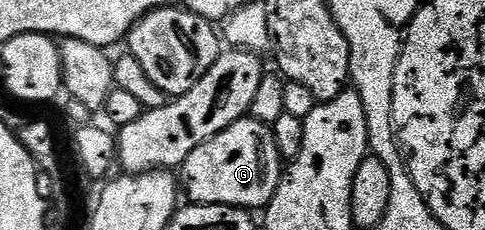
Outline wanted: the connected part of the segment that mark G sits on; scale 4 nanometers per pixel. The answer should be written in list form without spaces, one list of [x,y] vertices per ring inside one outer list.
[[[246,115],[235,123],[231,123],[231,127],[219,131],[219,135],[207,139],[199,147],[195,147],[195,151],[191,151],[191,155],[187,155],[187,159],[179,167],[179,181],[183,186],[184,196],[186,193],[189,196],[186,198],[192,204],[219,203],[231,207],[243,207],[250,211],[261,211],[275,195],[281,182],[282,172],[283,158],[273,138],[272,128],[264,125],[262,121],[256,121],[253,117]]]

